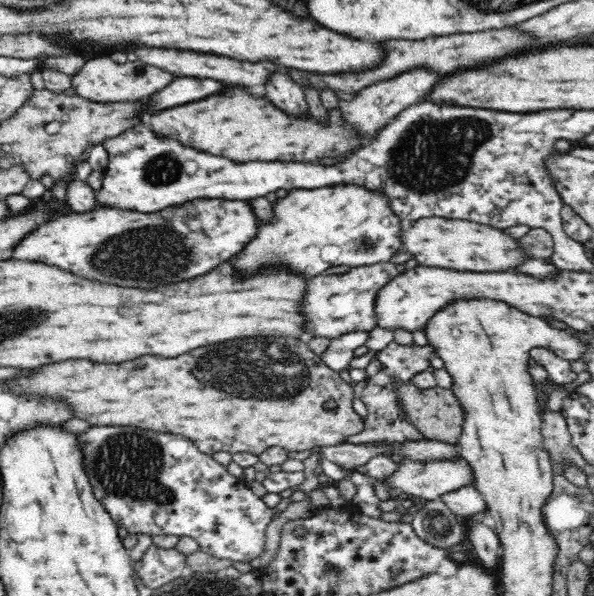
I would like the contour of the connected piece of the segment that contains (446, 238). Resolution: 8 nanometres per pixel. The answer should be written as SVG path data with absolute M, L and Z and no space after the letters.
M428 217L402 221L399 238L402 250L420 266L446 268L457 272L504 272L518 267L526 254L515 239L501 229L459 219Z

